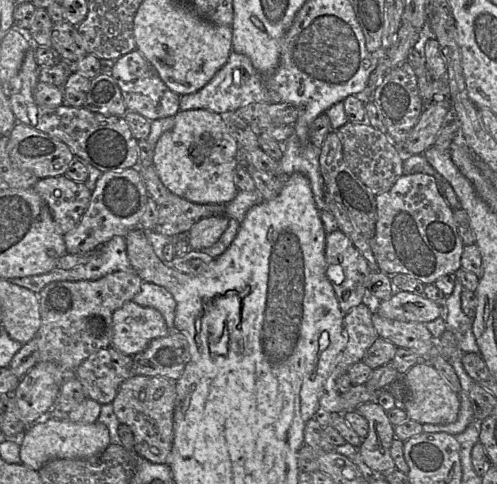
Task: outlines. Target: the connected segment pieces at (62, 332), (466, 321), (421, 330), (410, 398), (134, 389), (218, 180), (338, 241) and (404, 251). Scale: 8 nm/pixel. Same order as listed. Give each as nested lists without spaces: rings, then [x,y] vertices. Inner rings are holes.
[[[115,271],[98,280],[58,281],[46,285],[38,294],[41,325],[35,338],[39,361],[57,364],[65,374],[65,380],[74,377],[76,368],[90,355],[112,343],[112,314],[139,292],[143,280],[134,271]]]
[[[459,279],[455,282],[453,292],[444,298],[446,329],[451,330],[463,353],[479,353],[479,347],[473,333],[473,319],[462,310],[461,293],[464,289]]]
[[[372,313],[372,323],[379,335],[397,347],[408,348],[420,357],[428,356],[435,345],[435,339],[422,322],[403,322]]]
[[[418,362],[400,377],[407,385],[407,399],[403,404],[403,409],[409,419],[420,424],[436,425],[447,425],[457,419],[460,409],[459,395],[429,362]]]
[[[134,375],[124,381],[113,399],[113,411],[134,436],[135,454],[152,463],[166,463],[173,445],[176,381],[161,376]]]
[[[204,110],[179,111],[174,126],[154,147],[153,166],[163,185],[173,194],[197,204],[227,204],[237,195],[234,172],[239,145],[229,133],[222,115]]]
[[[340,229],[326,235],[327,265],[339,265],[344,274],[340,284],[331,282],[340,309],[344,314],[363,302],[368,291],[371,265]]]
[[[425,173],[403,174],[389,190],[375,198],[377,222],[375,235],[370,244],[379,270],[389,276],[397,273],[408,274],[424,284],[432,284],[461,268],[464,243],[455,224],[453,209],[440,192],[433,176]]]

